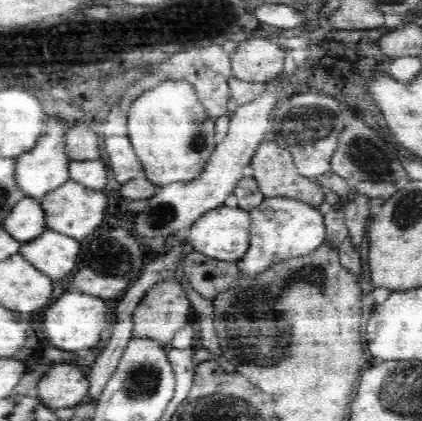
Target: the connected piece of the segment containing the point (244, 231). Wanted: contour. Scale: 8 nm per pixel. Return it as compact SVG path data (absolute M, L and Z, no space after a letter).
M225 205L215 207L200 216L186 230L188 242L200 253L220 261L238 261L247 252L251 238L249 211Z

